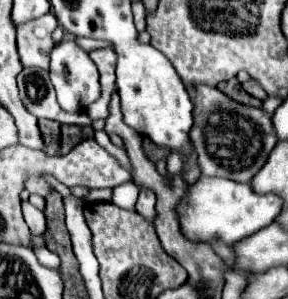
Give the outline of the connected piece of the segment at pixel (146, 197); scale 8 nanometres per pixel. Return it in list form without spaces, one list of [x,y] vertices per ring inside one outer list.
[[[141,188],[135,208],[143,218],[153,220],[155,218],[155,194],[151,190],[147,190],[147,188]]]

